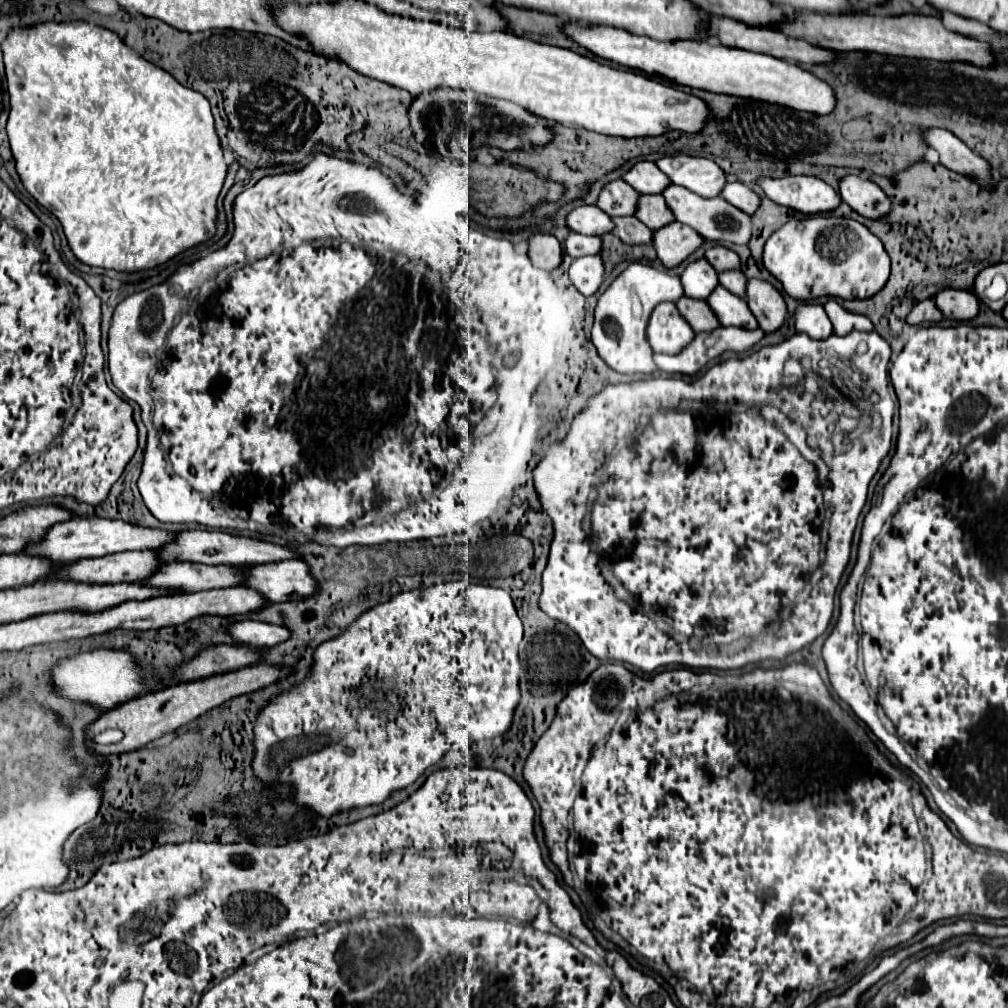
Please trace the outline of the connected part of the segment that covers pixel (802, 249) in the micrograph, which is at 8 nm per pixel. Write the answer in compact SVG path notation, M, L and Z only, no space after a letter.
M815 215L783 223L765 241L763 265L781 281L787 295L799 301L821 295L867 299L883 289L889 279L889 255L883 249L883 243L855 219L831 215Z

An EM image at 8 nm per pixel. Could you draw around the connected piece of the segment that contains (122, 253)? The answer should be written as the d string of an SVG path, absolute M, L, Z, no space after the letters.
M47 21L23 29L11 29L11 33L5 37L1 45L1 51L5 59L7 87L11 97L7 135L13 157L17 161L17 173L23 181L23 187L61 221L69 247L79 261L117 271L151 269L175 257L177 253L203 243L209 235L215 233L215 217L217 217L215 203L223 187L223 181L227 177L227 163L219 147L219 137L215 133L209 101L199 91L181 85L169 71L157 67L155 63L147 61L143 55L127 47L117 33L105 27L91 25L87 21L65 21L65 23Z

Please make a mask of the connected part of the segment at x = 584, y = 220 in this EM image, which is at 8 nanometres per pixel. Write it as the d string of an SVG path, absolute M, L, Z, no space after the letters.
M581 205L569 211L567 227L581 235L603 235L613 231L613 221L595 205Z

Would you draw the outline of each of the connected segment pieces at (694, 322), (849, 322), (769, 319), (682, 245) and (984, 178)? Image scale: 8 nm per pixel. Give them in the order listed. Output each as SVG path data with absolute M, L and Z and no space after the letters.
M681 297L679 301L675 301L679 313L685 317L685 321L691 325L691 329L695 333L701 331L709 331L709 329L717 329L719 321L713 315L713 311L707 307L705 301L701 299L689 299L689 297Z
M827 301L825 303L825 313L829 315L831 323L833 323L833 331L837 335L847 335L849 331L853 329L861 329L861 331L867 331L867 329L873 329L873 323L863 317L863 315L857 315L857 313L851 313L851 311L845 311L837 301Z
M749 279L745 301L765 333L771 333L783 325L787 315L787 305L781 293L769 281Z
M677 221L653 231L653 247L667 269L679 265L687 255L699 249L701 243L701 235L697 235L693 229Z
M927 127L927 129L923 129L923 141L939 153L939 161L945 167L949 167L961 175L971 175L971 177L979 179L981 185L987 185L987 187L993 185L991 173L989 173L989 163L983 157L975 155L951 131L939 129L939 127Z

